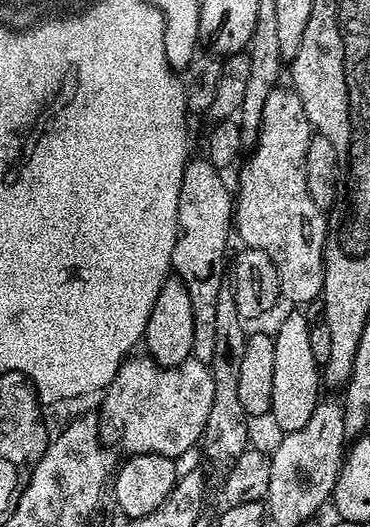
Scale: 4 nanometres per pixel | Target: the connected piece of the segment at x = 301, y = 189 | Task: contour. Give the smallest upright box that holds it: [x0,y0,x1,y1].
[235,88,327,306]

